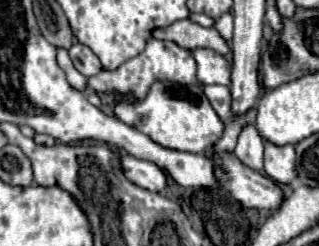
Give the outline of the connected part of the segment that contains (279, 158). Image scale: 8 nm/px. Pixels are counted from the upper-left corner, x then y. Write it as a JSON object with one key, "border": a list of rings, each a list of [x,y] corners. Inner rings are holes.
{"border":[[[264,142],[264,172],[280,182],[280,184],[290,184],[296,178],[294,172],[294,146],[292,144],[284,144],[284,146],[276,146],[272,142]]]}

